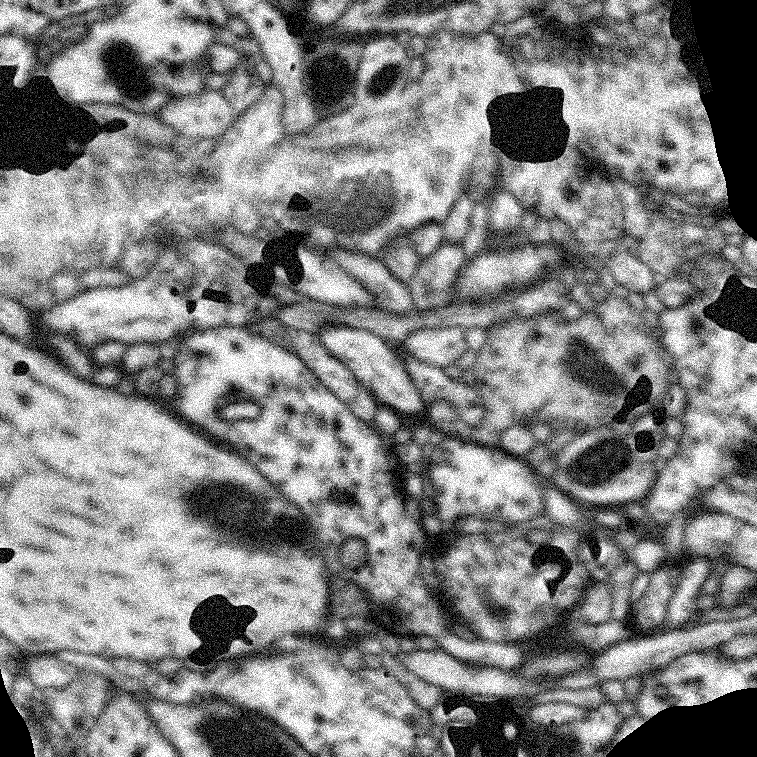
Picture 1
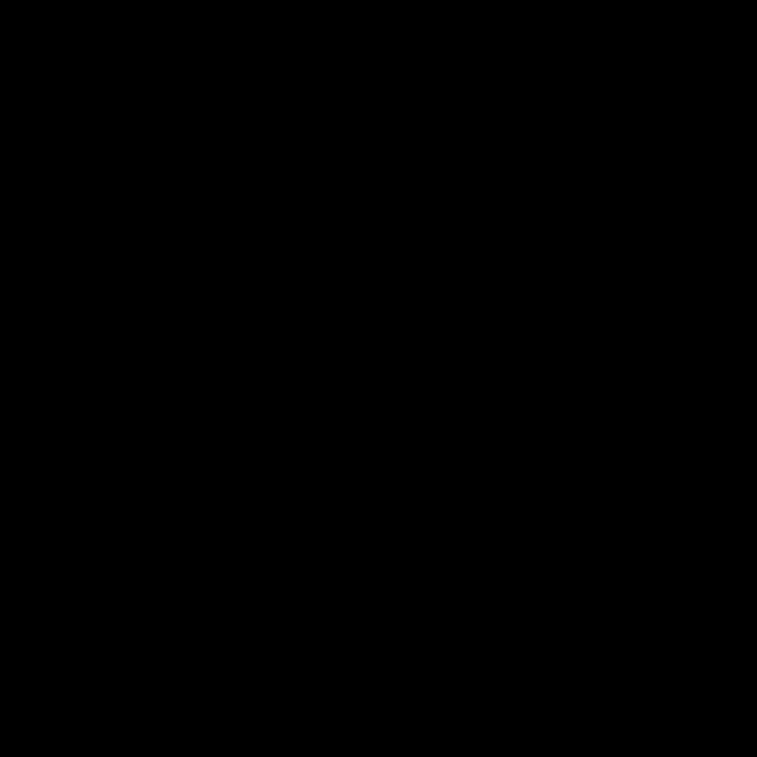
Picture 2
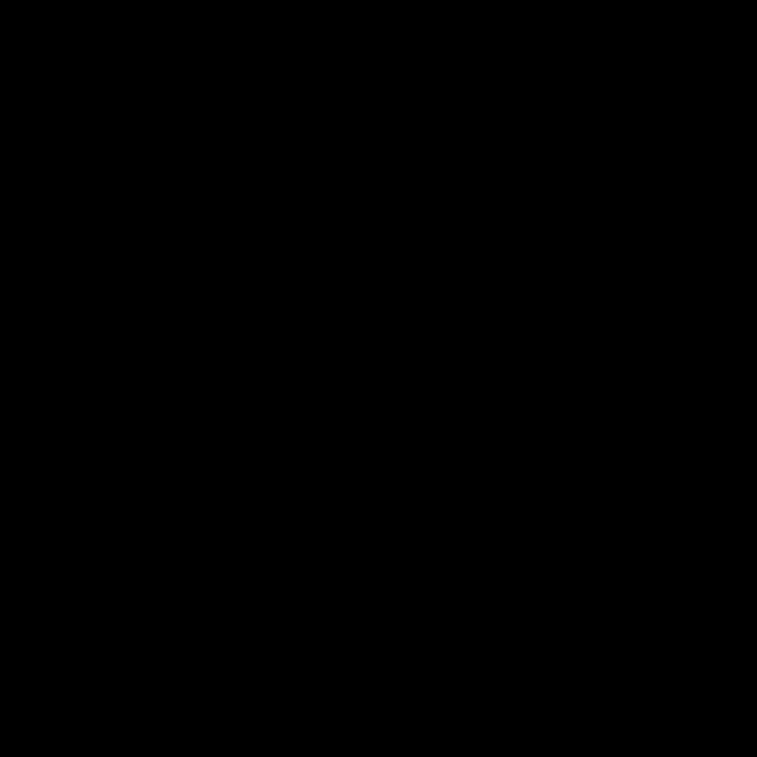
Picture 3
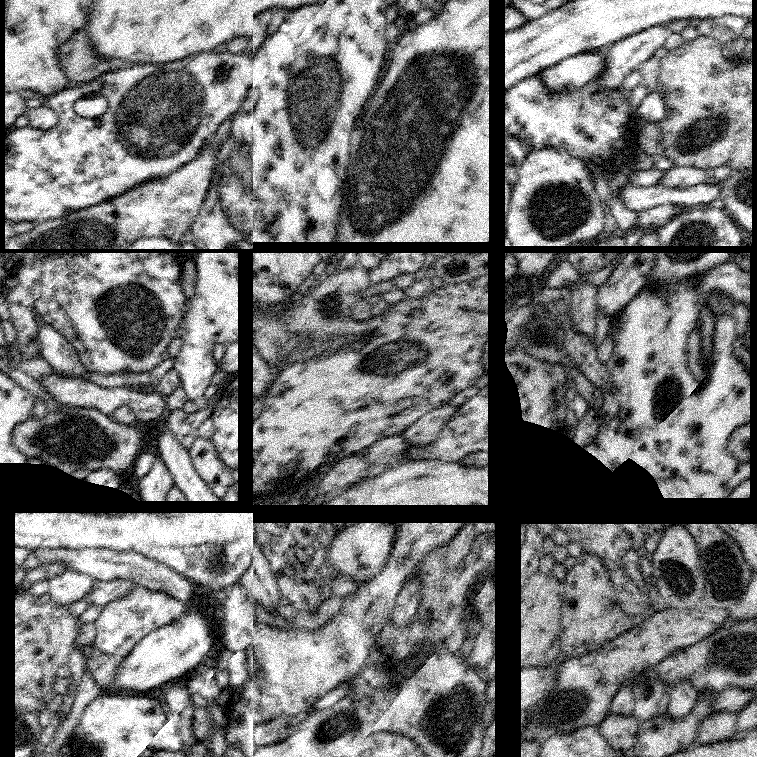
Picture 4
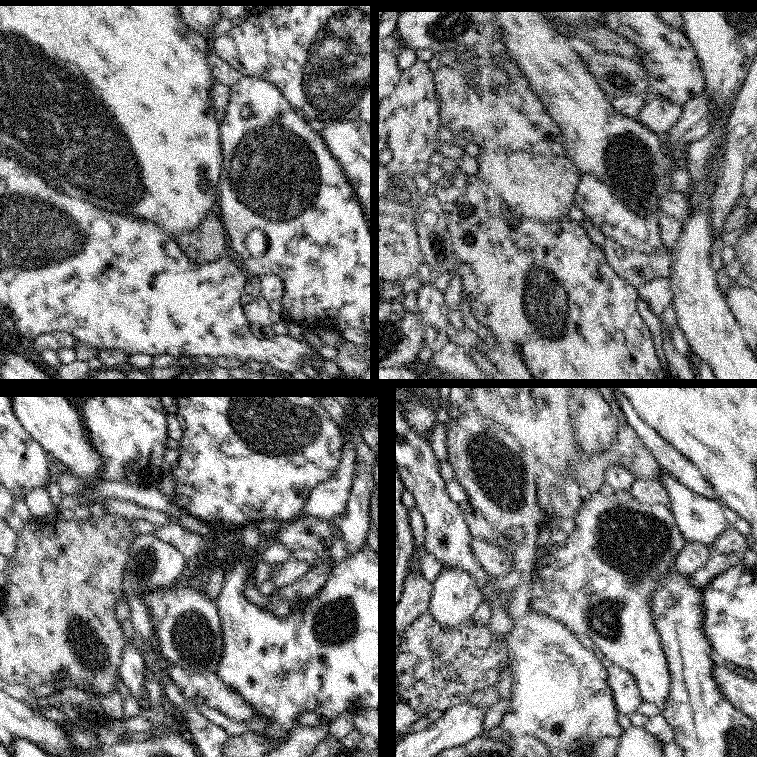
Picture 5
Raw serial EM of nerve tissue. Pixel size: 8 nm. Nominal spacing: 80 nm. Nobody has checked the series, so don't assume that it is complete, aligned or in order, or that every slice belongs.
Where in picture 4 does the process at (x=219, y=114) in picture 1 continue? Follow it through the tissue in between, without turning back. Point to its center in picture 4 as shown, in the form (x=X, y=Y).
(x=363, y=547)

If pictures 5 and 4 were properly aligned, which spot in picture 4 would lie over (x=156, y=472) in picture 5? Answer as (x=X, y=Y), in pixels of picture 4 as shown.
(x=90, y=755)

